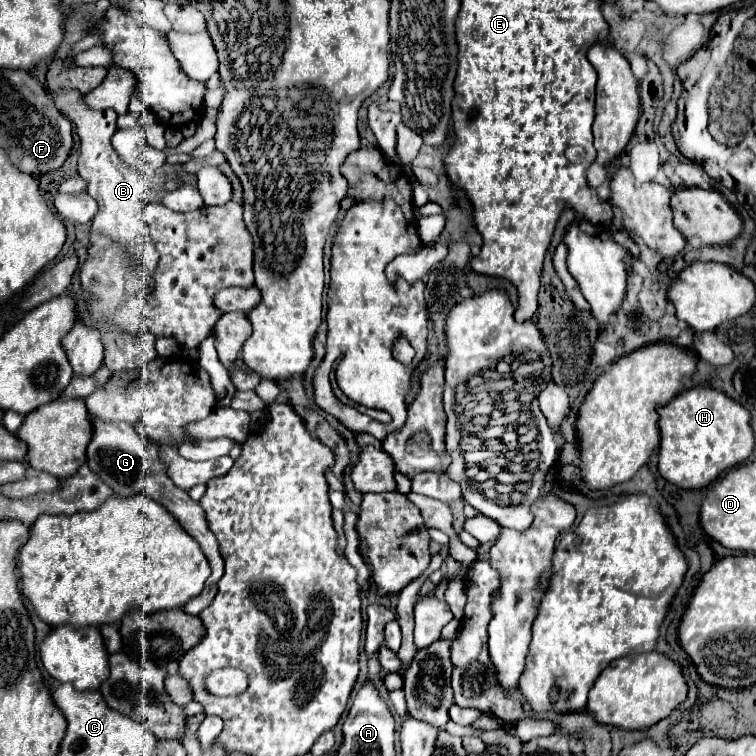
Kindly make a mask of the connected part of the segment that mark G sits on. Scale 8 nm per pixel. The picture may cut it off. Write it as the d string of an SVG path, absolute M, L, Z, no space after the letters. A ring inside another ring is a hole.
M90 416L90 420L92 420L92 440L86 450L90 470L94 470L118 496L134 496L136 492L144 492L144 494L152 496L154 500L158 500L164 508L168 508L176 516L176 520L182 524L182 528L198 540L200 548L204 550L206 558L210 560L212 574L208 576L208 580L204 584L204 592L200 592L200 596L194 596L192 600L188 600L188 604L184 604L184 608L182 608L184 612L198 616L214 600L214 596L218 592L218 580L222 578L222 572L224 572L224 560L218 550L218 540L206 524L202 506L198 502L194 502L188 492L184 492L172 480L168 480L168 476L164 474L164 468L158 460L156 442L152 442L144 434L140 434L136 428L132 428L124 422L104 422L104 420L96 420L94 416Z

